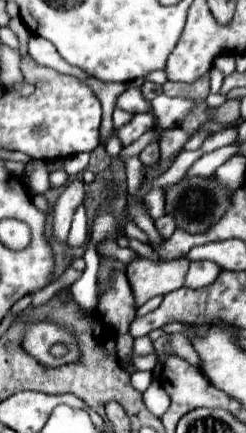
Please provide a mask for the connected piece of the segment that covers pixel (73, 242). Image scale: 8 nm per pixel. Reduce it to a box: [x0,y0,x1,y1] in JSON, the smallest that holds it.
[68,204,88,248]

